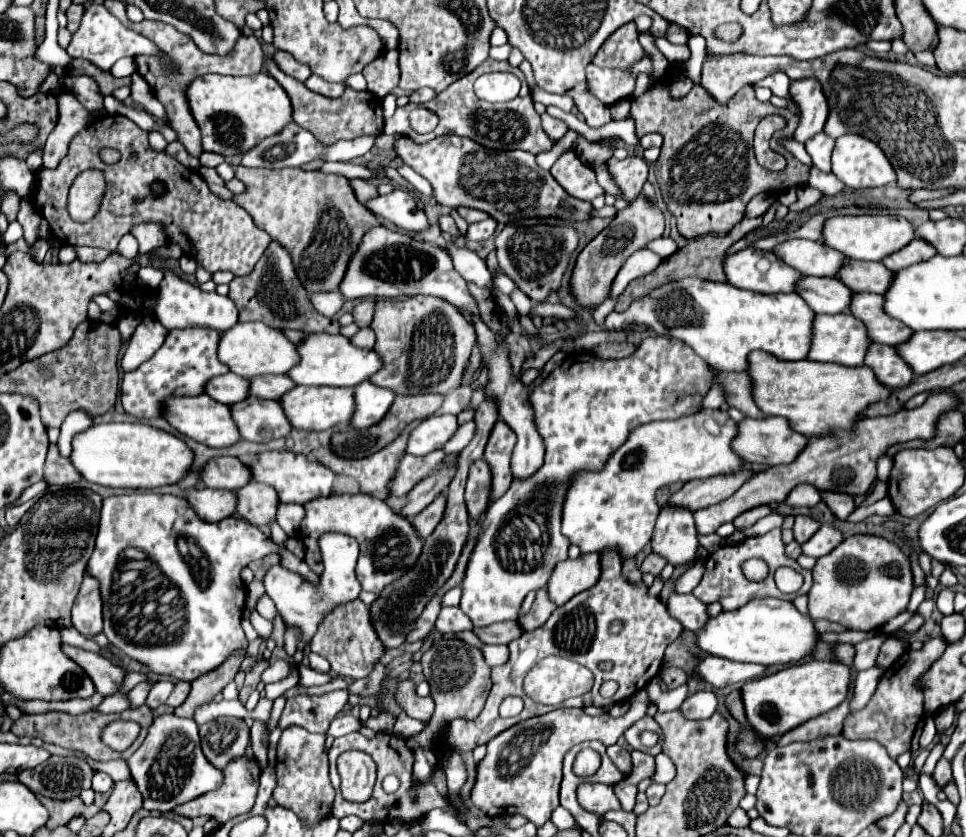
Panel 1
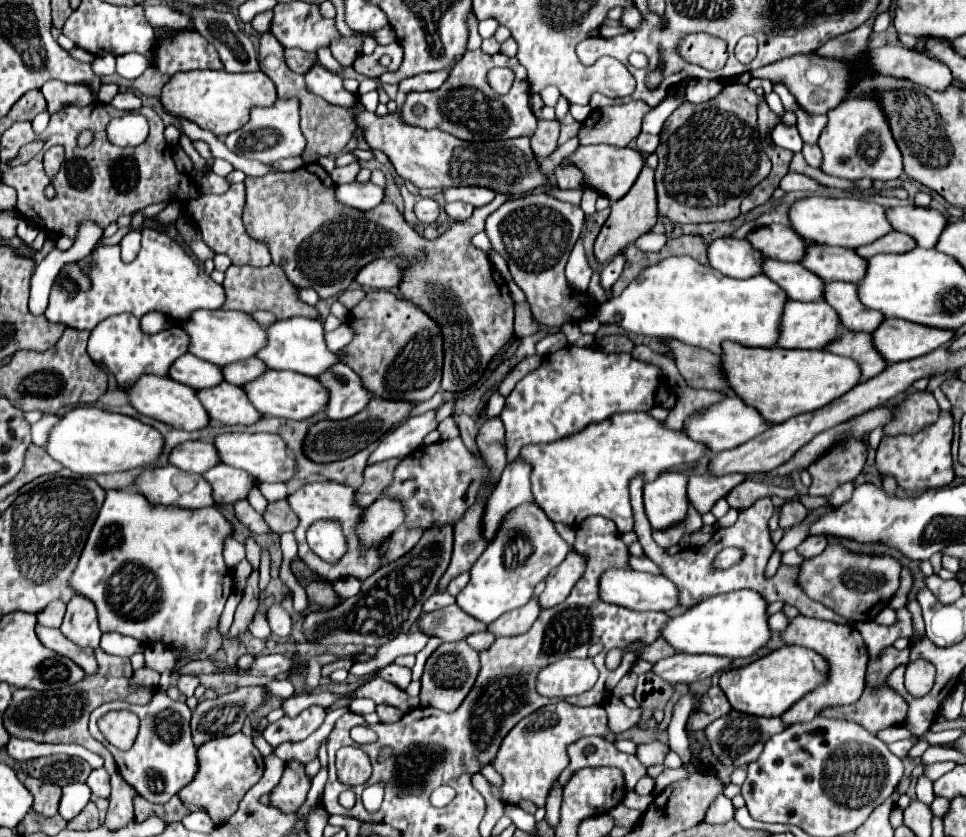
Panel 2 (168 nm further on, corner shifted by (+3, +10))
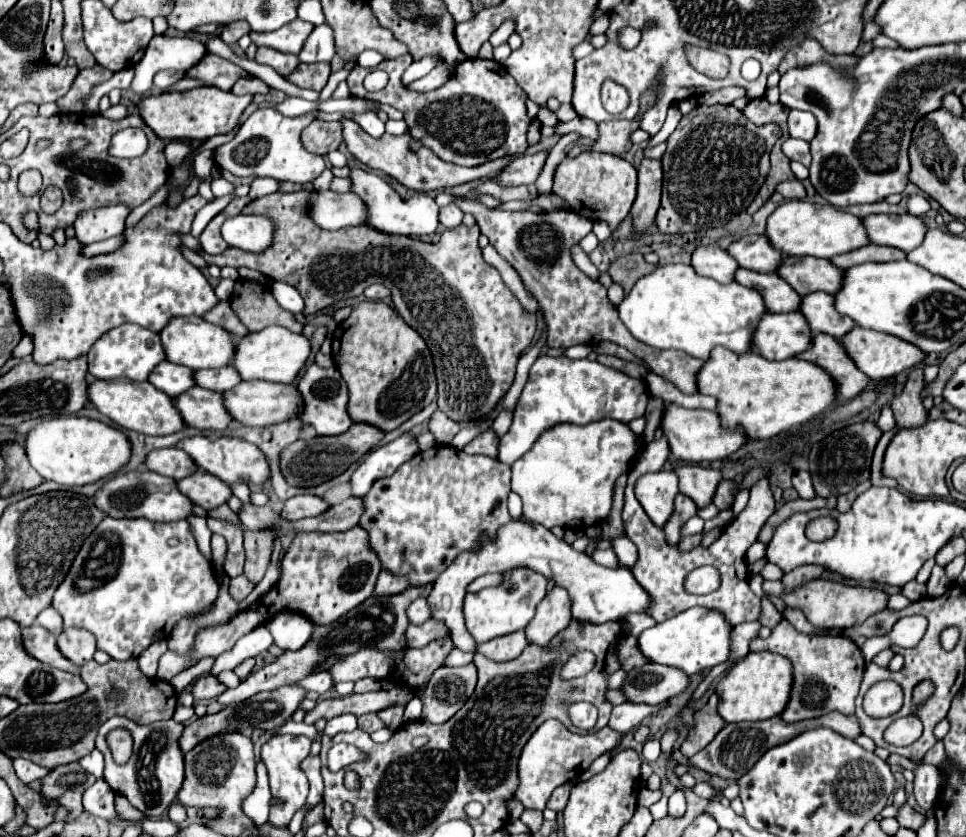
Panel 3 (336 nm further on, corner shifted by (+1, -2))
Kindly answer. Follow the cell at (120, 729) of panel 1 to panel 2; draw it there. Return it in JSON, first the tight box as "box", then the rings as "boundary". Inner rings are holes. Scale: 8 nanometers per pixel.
{"box":[89,688,197,804],"boundary":[[[159,688],[153,696],[153,700],[147,706],[135,706],[135,704],[127,704],[123,700],[115,700],[115,702],[107,702],[103,706],[99,706],[93,714],[91,714],[91,722],[89,722],[89,730],[91,736],[95,740],[99,740],[115,758],[117,764],[117,772],[123,776],[123,780],[127,784],[131,784],[139,796],[143,796],[149,802],[155,804],[165,804],[169,802],[183,786],[187,786],[195,772],[197,772],[197,760],[195,760],[195,744],[191,742],[191,730],[189,730],[189,720],[191,720],[191,710],[185,702],[173,702],[167,692],[163,688]],[[109,710],[131,710],[139,716],[141,726],[139,726],[139,734],[137,740],[133,744],[131,750],[127,752],[119,752],[117,748],[113,748],[103,734],[97,728],[97,720],[107,714]]]}

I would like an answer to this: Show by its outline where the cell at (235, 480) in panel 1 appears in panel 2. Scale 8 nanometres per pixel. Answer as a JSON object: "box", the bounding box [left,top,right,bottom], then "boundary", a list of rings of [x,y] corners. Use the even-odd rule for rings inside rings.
{"box":[169,440,219,474],"boundary":[[[189,440],[179,444],[177,448],[171,450],[169,454],[169,464],[193,472],[193,474],[203,474],[205,468],[211,468],[219,462],[217,452],[211,442],[201,442],[201,440]]]}

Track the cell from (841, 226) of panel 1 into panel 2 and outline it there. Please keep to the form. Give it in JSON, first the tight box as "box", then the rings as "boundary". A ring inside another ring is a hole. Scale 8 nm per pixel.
{"box":[787,196,891,248],"boundary":[[[809,196],[793,202],[787,210],[791,228],[811,244],[827,244],[827,246],[843,246],[843,248],[859,248],[863,244],[871,244],[877,238],[891,232],[891,224],[887,224],[885,208],[869,202],[865,198],[825,198],[825,196]]]}

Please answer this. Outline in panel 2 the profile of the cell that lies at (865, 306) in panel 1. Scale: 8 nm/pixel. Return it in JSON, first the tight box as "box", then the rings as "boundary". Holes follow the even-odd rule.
{"box":[823,282,879,332],"boundary":[[[825,282],[823,284],[823,300],[835,308],[839,322],[853,332],[873,332],[879,326],[879,312],[871,312],[859,304],[855,294],[855,284],[847,282]]]}

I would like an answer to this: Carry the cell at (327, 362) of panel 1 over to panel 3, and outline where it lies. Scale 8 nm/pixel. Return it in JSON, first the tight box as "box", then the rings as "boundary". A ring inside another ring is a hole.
{"box":[233,326,311,384],"boundary":[[[267,326],[261,332],[251,332],[239,340],[233,366],[243,380],[269,380],[291,384],[305,368],[311,354],[311,340],[305,334],[293,334],[283,326]]]}

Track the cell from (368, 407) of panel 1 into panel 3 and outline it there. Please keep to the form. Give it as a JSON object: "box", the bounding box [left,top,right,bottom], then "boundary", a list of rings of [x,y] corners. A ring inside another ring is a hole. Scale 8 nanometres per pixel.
{"box":[297,364,353,436],"boundary":[[[311,364],[303,378],[299,380],[297,384],[301,388],[301,394],[305,398],[305,410],[301,412],[301,420],[305,424],[311,424],[315,426],[317,434],[321,436],[337,436],[337,434],[343,434],[347,432],[351,426],[353,426],[353,420],[347,412],[347,404],[349,404],[349,390],[347,390],[347,384],[345,380],[341,378],[341,374],[337,372],[337,368],[319,368],[317,364]]]}

